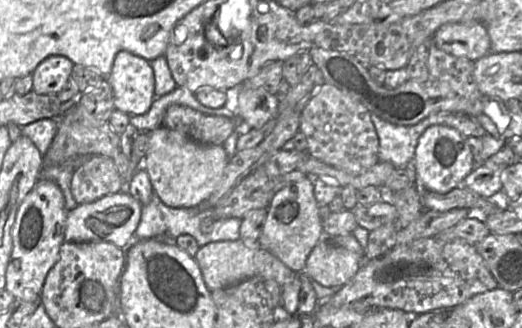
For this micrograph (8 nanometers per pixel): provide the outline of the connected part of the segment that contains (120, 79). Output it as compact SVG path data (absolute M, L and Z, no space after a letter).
M119 51L107 79L110 83L115 109L129 115L149 111L154 99L155 77L148 60L129 51Z

